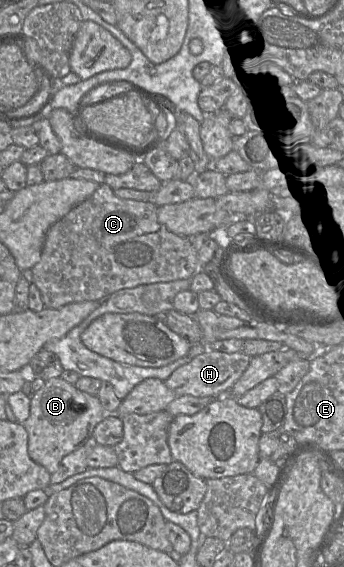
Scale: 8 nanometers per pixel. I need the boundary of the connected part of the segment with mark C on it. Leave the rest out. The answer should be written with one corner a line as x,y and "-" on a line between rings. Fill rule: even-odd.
106,183
72,208
48,230
39,262
32,268
46,308
60,308
83,301
102,301
112,293
143,284
191,279
200,269
198,251
190,239
169,231
158,221
158,206
146,201
122,199

